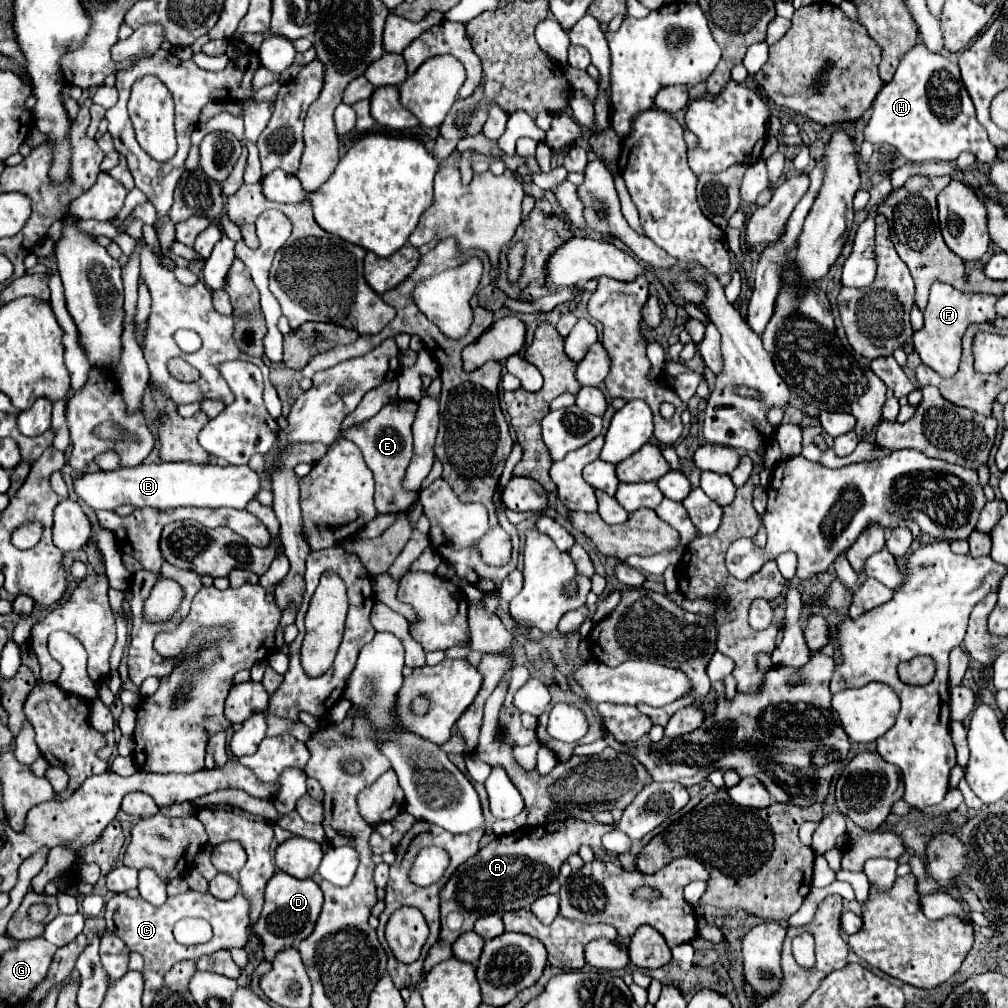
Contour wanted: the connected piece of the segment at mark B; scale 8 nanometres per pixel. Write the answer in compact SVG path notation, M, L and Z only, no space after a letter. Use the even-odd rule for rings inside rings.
M159 461L159 463L143 463L137 467L127 467L127 469L117 469L117 471L99 471L99 473L87 473L81 475L75 481L75 493L95 511L107 509L107 511L115 511L121 505L131 505L137 509L143 507L151 507L151 509L171 509L171 507L235 507L235 509L245 509L245 505L255 497L255 493L259 491L261 483L255 471L251 471L247 465L235 467L235 465L195 465L195 463L167 463L167 461Z

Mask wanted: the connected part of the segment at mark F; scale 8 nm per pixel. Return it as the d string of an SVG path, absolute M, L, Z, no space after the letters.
M933 283L931 293L929 293L929 303L923 311L925 325L913 333L913 345L915 345L915 351L919 353L921 361L945 379L953 377L959 369L961 337L963 337L965 329L971 323L991 323L997 317L995 305L991 303L993 301L991 295L971 295L971 301L973 303L969 303L969 293L963 293L963 291L955 289L953 285Z

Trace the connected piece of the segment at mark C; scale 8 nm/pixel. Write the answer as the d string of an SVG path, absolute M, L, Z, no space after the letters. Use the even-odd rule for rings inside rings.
M187 891L177 897L169 897L165 905L153 907L141 897L127 897L127 895L113 895L113 899L107 901L105 909L105 921L111 933L121 937L125 945L131 951L137 951L145 957L145 993L143 993L143 1005L149 1007L159 993L163 985L163 975L179 961L183 959L193 959L197 961L201 955L215 953L219 949L231 949L231 947L243 947L249 937L249 903L245 897L239 893L229 901L215 899L209 893L197 893L197 891ZM185 917L203 917L211 923L213 927L213 937L211 941L203 945L179 945L173 939L173 925L179 919Z

